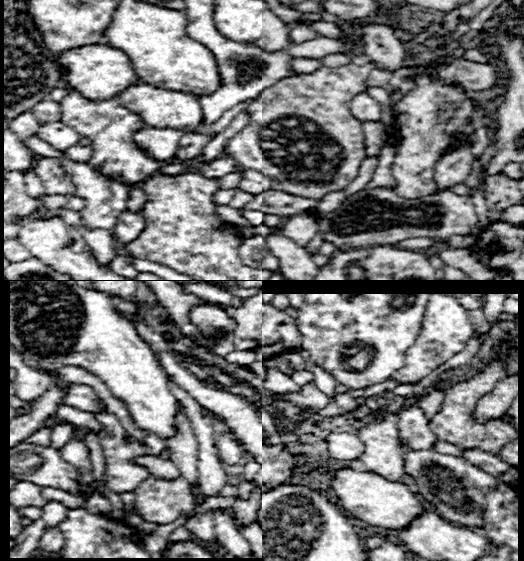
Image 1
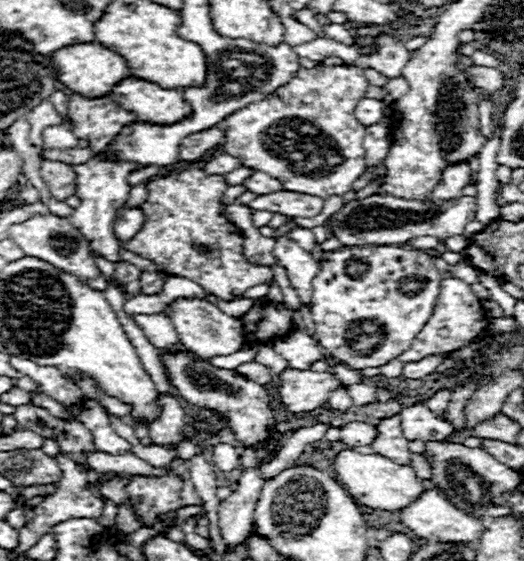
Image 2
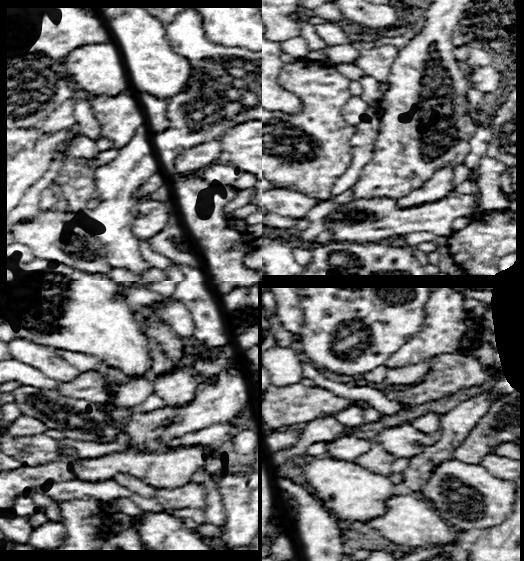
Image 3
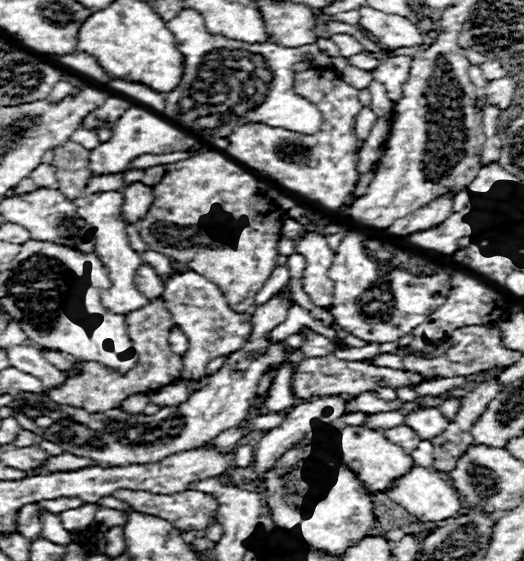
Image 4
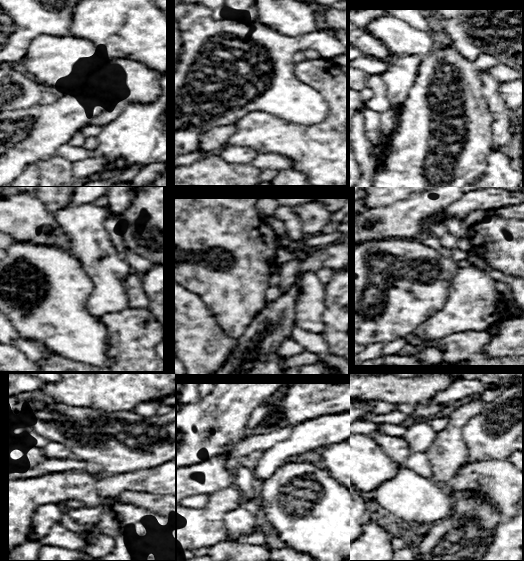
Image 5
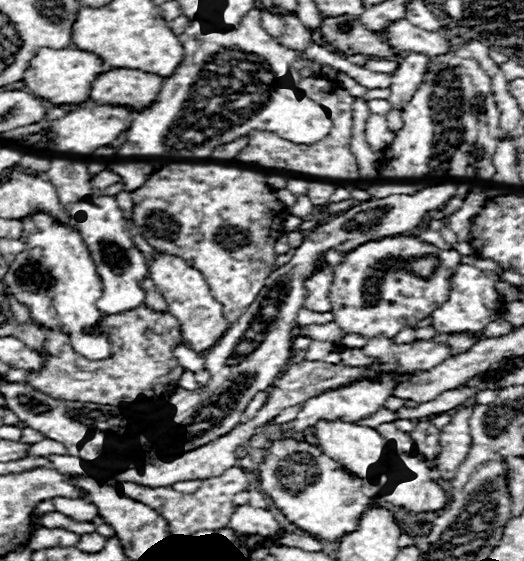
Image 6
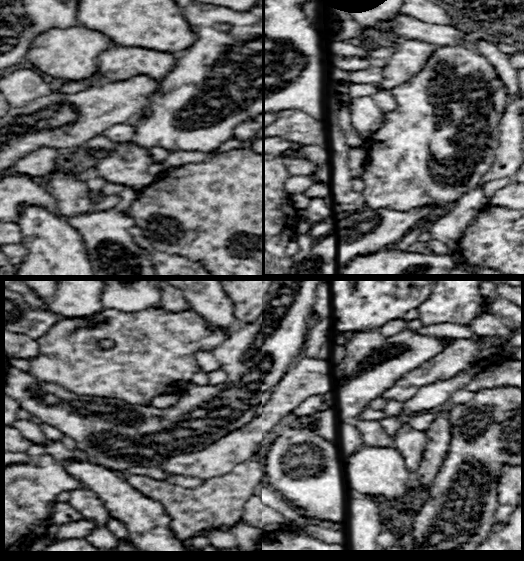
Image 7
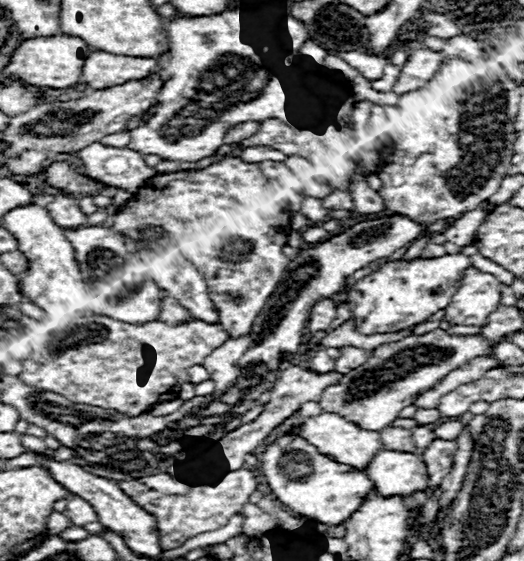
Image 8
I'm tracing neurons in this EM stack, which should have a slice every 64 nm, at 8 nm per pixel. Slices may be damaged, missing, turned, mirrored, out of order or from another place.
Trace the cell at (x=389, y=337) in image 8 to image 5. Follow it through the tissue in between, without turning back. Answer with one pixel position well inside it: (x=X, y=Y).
(x=306, y=357)

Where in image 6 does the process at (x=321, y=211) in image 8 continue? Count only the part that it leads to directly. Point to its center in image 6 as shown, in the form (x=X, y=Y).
(x=303, y=208)

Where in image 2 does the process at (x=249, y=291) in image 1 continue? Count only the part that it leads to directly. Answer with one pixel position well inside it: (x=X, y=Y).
(x=261, y=291)

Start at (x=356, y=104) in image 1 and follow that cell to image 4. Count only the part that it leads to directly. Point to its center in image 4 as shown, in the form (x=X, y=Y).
(x=363, y=125)

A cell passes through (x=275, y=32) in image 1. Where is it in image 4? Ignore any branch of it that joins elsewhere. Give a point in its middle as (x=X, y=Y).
(x=228, y=12)

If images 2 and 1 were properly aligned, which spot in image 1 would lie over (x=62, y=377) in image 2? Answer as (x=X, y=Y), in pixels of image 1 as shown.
(x=71, y=373)

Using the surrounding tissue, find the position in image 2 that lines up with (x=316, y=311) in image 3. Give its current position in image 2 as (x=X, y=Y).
(x=331, y=299)

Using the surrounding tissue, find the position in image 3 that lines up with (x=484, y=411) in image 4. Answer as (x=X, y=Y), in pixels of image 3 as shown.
(x=463, y=433)

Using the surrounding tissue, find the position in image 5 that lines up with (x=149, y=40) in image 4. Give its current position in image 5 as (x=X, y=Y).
(x=147, y=26)

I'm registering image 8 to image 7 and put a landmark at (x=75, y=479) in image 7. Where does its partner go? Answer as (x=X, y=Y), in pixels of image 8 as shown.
(x=68, y=487)

